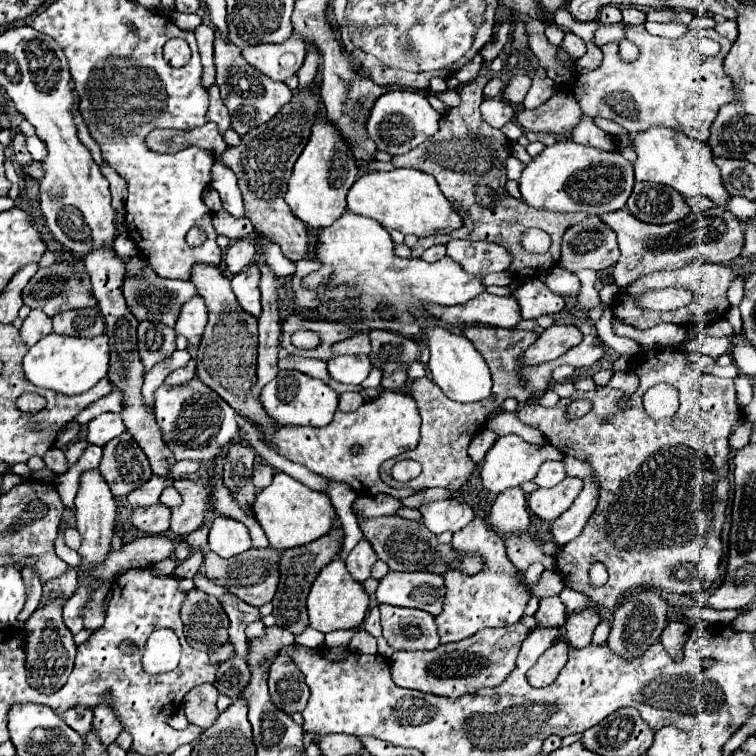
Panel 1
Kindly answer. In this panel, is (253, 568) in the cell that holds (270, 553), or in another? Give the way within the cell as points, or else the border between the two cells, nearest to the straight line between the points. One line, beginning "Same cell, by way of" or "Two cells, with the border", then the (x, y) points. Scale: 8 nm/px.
Same cell, by way of (264, 563)

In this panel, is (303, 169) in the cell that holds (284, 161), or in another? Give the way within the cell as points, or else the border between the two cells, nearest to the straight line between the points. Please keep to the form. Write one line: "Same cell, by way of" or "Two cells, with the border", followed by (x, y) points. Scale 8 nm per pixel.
Two cells, with the border (307, 229), (305, 224), (292, 214), (285, 197), (288, 191), (288, 180), (292, 175), (294, 164), (310, 139), (317, 117), (321, 115)

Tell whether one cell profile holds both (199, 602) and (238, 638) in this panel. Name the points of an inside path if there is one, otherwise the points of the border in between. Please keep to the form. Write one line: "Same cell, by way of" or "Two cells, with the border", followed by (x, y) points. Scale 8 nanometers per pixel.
Two cells, with the border (195, 587), (209, 594), (209, 596), (215, 596), (220, 601), (222, 608), (224, 608), (229, 618), (229, 642)

